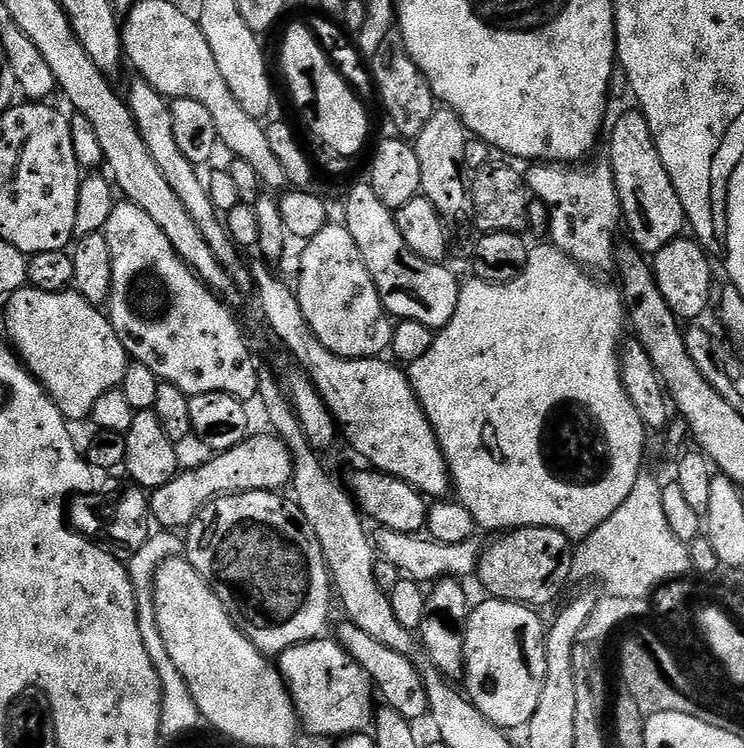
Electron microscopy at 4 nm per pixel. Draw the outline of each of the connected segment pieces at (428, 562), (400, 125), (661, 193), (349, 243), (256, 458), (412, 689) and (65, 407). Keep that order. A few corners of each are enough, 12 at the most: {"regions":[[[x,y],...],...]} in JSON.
{"regions":[[[377,527],[379,559],[432,586],[477,571],[485,541],[461,544]],[[402,34],[371,56],[372,80],[401,137],[420,136],[436,95]],[[643,112],[608,140],[622,220],[645,254],[686,217]],[[350,230],[303,248],[294,291],[318,342],[383,357],[394,320]],[[249,435],[151,489],[150,516],[184,530],[205,504],[292,482],[290,450]],[[341,623],[338,643],[387,707],[419,722],[426,686],[413,659]],[[75,290],[7,297],[6,336],[65,420],[130,363]]]}

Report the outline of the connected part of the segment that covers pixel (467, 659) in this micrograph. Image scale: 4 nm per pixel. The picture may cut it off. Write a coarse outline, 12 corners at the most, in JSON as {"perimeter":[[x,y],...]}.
{"perimeter":[[484,598],[463,683],[494,726],[523,729],[546,678],[545,621]]}

